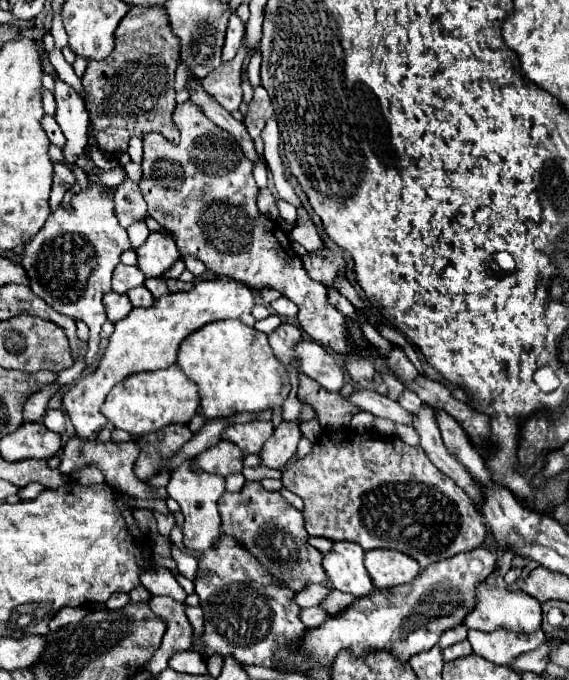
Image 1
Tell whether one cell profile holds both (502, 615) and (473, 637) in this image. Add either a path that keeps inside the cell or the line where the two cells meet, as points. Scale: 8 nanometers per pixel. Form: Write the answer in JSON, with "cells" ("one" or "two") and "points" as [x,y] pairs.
{"cells":"two","points":[[468,629],[492,632],[504,628],[525,634],[535,634],[541,628]]}

